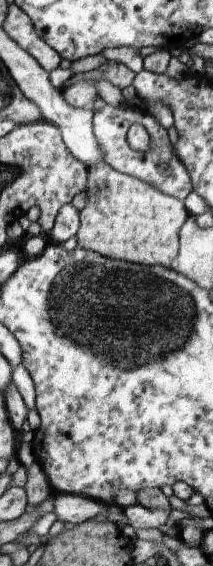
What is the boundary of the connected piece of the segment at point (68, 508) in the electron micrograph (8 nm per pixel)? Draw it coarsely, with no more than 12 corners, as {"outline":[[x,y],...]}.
{"outline":[[55,494],[58,520],[84,523],[108,505],[82,494]]}

